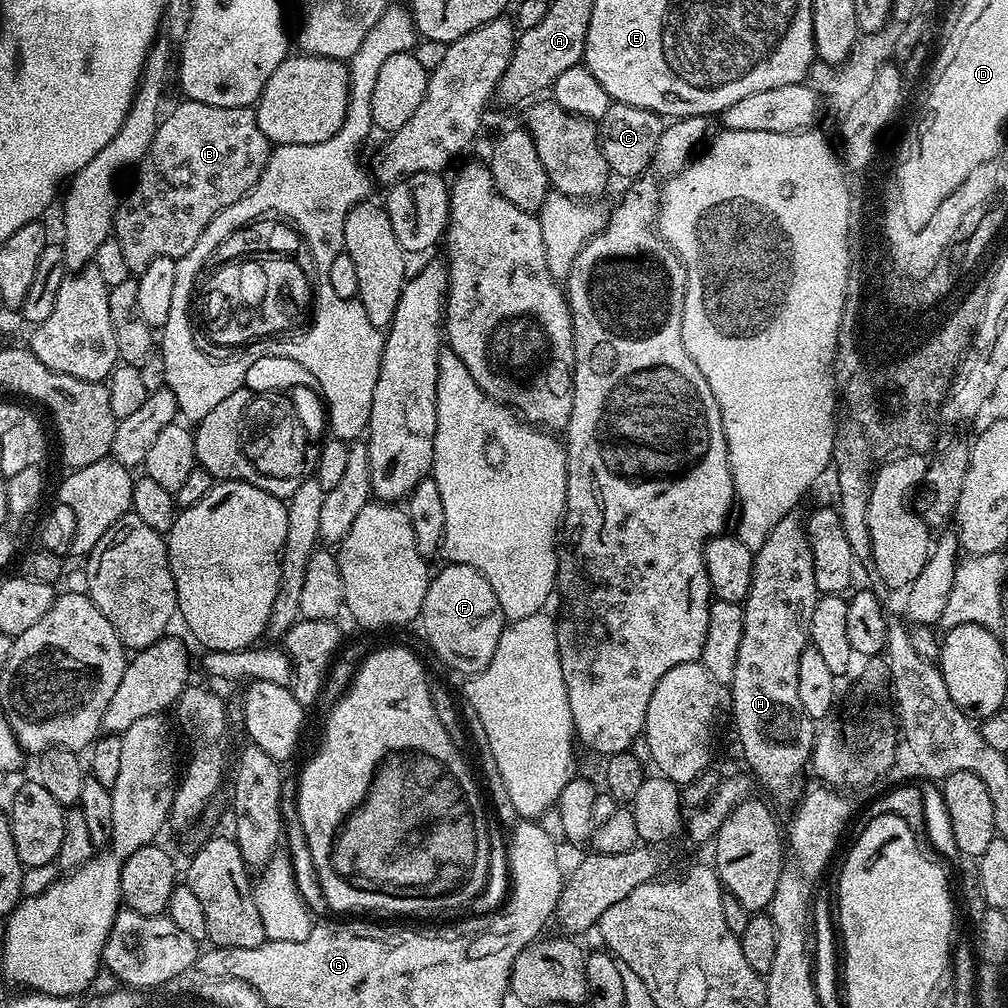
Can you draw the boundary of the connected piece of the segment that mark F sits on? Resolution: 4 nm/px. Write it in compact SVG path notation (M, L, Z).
M465 564L445 565L428 581L419 619L424 620L424 636L442 663L449 664L456 672L475 674L490 666L490 658L494 658L494 649L506 623L502 606L498 606L490 582L478 570Z

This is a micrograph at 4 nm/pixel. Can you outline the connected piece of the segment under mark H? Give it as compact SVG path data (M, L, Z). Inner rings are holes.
M793 510L788 512L778 522L778 526L774 526L774 530L770 530L770 534L766 538L766 542L762 542L762 546L755 549L754 559L752 561L752 581L750 582L750 590L748 596L744 599L744 625L742 626L742 642L738 646L738 662L734 666L734 678L730 685L732 691L732 720L736 723L736 736L740 739L740 752L744 755L744 760L748 763L747 771L769 792L770 795L776 796L776 800L780 804L795 805L799 801L802 793L805 791L804 772L806 776L806 765L812 759L812 748L816 744L817 725L808 717L806 710L802 706L802 698L800 697L800 659L802 654L810 646L808 635L810 634L810 617L814 614L814 606L818 599L816 591L816 579L814 578L814 558L810 550L810 542L808 541L808 529L806 527L805 517L799 516L799 511Z

